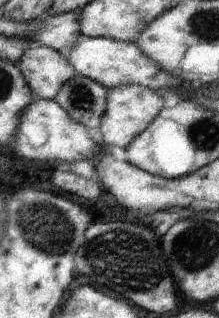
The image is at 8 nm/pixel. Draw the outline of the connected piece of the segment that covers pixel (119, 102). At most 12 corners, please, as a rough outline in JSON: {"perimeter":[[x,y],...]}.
{"perimeter":[[143,85],[108,89],[97,133],[124,149],[164,107]]}

